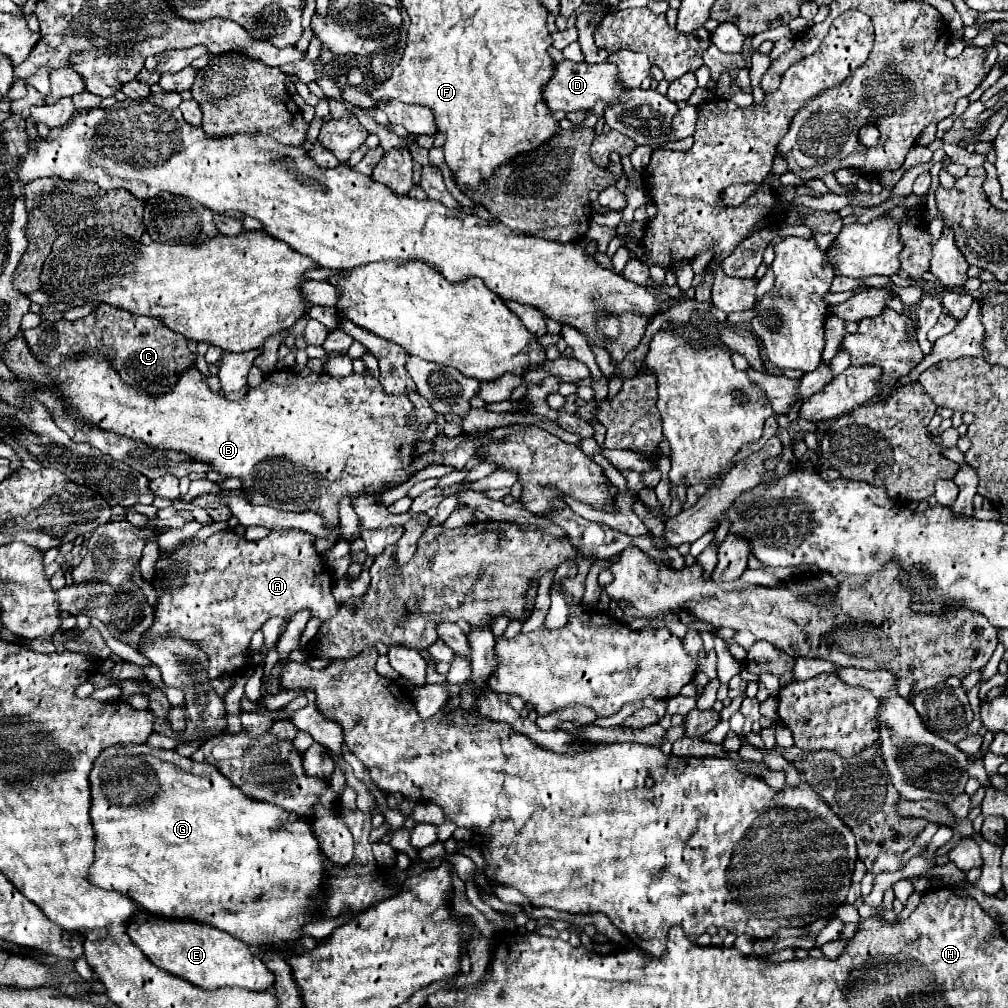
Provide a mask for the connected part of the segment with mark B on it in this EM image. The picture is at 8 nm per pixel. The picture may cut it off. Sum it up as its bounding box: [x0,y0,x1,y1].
[41,350,427,530]

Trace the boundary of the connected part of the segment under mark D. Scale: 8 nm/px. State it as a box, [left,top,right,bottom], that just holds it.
[543,60,627,112]

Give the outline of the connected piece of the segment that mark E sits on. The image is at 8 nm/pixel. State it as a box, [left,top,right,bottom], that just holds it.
[129,908,275,992]

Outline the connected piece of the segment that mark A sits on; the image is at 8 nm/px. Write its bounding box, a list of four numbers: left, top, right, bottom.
[145,530,339,678]

